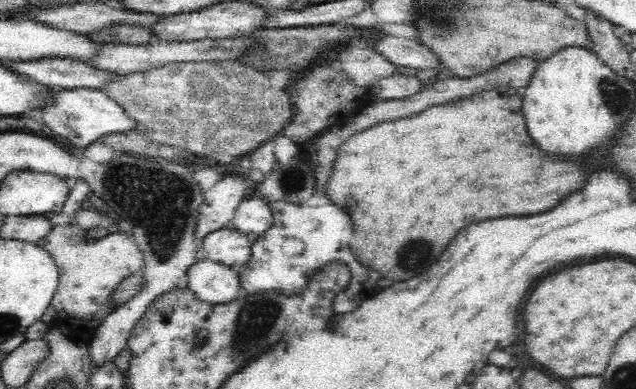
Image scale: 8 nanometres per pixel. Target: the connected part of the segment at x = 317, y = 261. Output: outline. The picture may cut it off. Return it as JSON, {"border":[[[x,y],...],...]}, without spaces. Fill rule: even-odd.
{"border":[[[288,201],[267,202],[273,215],[273,224],[267,232],[261,236],[252,238],[251,258],[247,264],[238,267],[239,283],[246,293],[257,294],[257,292],[285,292],[285,296],[293,296],[293,292],[301,292],[307,284],[311,274],[317,272],[322,265],[330,261],[339,260],[341,264],[347,264],[353,272],[353,280],[349,282],[349,288],[345,292],[336,294],[333,302],[335,314],[353,312],[363,300],[371,298],[377,290],[375,284],[379,280],[379,274],[373,270],[363,268],[351,256],[349,252],[349,238],[353,234],[353,224],[347,214],[343,214],[335,204],[325,204],[310,207],[307,204],[291,204]],[[287,238],[299,238],[304,242],[304,249],[298,255],[285,255],[281,243]]]}

